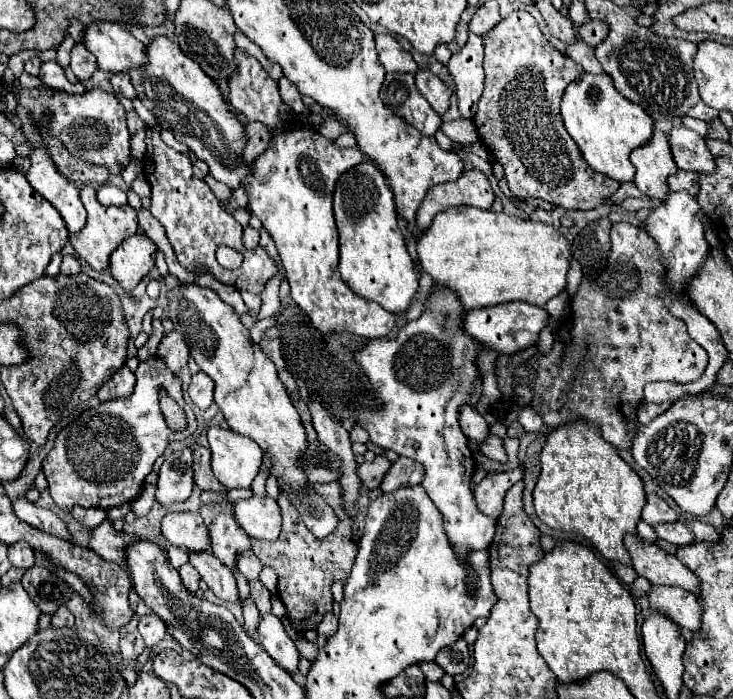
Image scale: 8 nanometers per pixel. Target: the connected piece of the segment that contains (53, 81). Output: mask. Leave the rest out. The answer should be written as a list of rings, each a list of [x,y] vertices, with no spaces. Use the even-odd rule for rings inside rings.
[[[44,62],[40,68],[40,76],[38,76],[46,86],[52,86],[56,90],[64,90],[71,94],[82,94],[87,91],[82,83],[70,84],[64,76],[64,70],[56,64],[56,62]]]

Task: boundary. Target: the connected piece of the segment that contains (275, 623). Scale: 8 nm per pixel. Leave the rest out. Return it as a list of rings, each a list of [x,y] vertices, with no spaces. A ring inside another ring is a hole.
[[[274,614],[262,616],[256,634],[258,634],[258,642],[262,644],[262,648],[270,654],[270,658],[278,666],[282,666],[290,674],[298,672],[300,654],[298,654],[294,642],[288,638],[280,618],[276,618]]]

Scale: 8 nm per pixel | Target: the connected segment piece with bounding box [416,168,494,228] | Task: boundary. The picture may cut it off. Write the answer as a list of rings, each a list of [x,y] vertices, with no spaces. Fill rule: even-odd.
[[[480,170],[462,172],[456,182],[438,184],[430,188],[424,202],[418,210],[418,226],[428,228],[436,214],[452,208],[452,206],[478,206],[478,208],[492,208],[494,204],[494,190],[490,180]]]

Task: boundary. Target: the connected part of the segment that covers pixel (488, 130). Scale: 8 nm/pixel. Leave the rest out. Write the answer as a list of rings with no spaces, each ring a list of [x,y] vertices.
[[[514,10],[506,20],[498,22],[494,30],[484,38],[484,94],[478,104],[478,112],[474,116],[474,124],[482,144],[490,150],[490,154],[504,166],[506,180],[510,190],[520,198],[540,198],[550,204],[562,206],[566,210],[590,210],[604,204],[606,198],[616,194],[620,188],[612,178],[592,170],[582,158],[576,142],[564,128],[560,116],[560,102],[566,86],[582,76],[582,66],[574,60],[566,58],[566,54],[558,52],[540,32],[538,22],[526,10]]]

